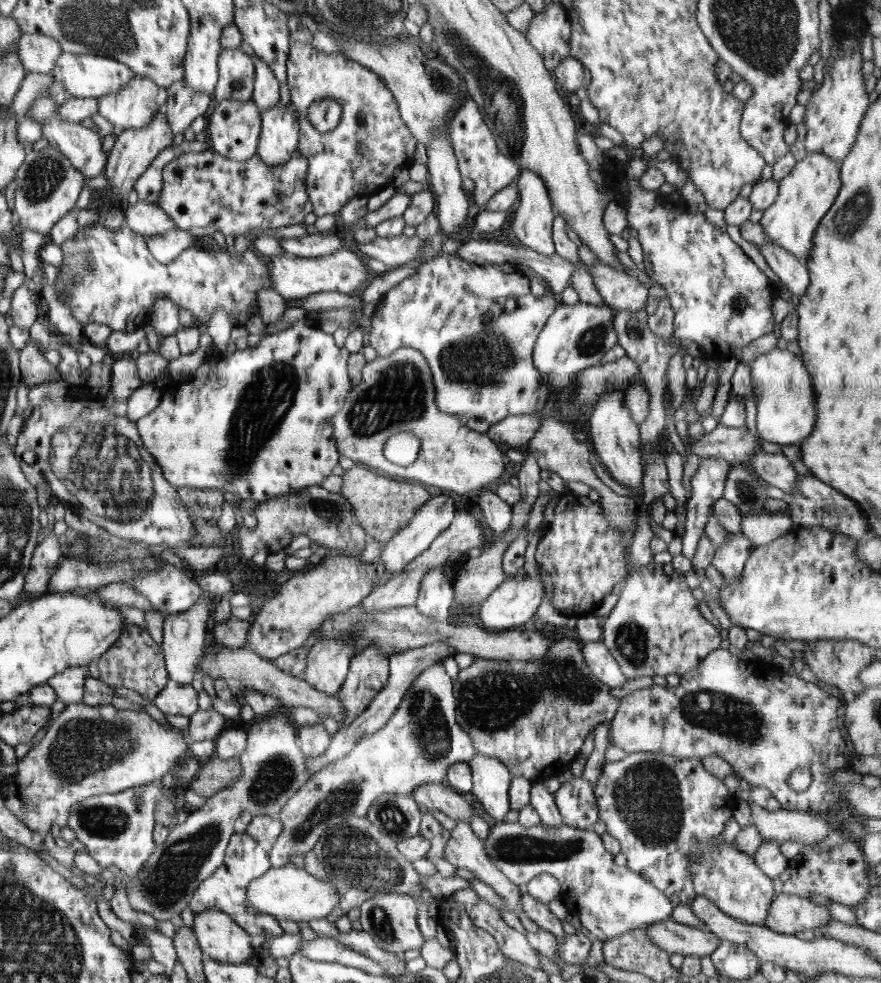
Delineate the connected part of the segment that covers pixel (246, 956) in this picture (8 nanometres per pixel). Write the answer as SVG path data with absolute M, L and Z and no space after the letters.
M211 908L194 915L193 923L199 947L205 958L228 964L242 964L250 960L252 942L250 942L250 936L248 936L249 932L244 932L241 925L229 913Z

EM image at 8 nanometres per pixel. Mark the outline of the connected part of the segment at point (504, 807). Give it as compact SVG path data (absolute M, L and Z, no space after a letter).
M479 752L468 764L472 771L472 794L492 818L497 822L503 821L511 809L509 788L513 776L509 768L495 757L490 758Z

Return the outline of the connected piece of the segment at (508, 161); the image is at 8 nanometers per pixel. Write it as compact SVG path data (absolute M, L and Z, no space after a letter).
M471 96L466 97L462 101L462 105L458 106L458 109L453 112L450 120L448 120L447 132L457 158L461 176L474 181L474 202L479 211L486 211L486 202L496 192L506 188L514 178L518 178L518 174L522 170L519 164L514 162L514 159L500 152L494 141L494 136L486 126L485 118Z

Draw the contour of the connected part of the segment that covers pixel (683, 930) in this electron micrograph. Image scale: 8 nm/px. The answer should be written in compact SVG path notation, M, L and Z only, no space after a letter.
M672 918L651 924L646 930L658 948L670 954L682 954L683 956L711 955L722 941L712 931L703 931L676 922Z

